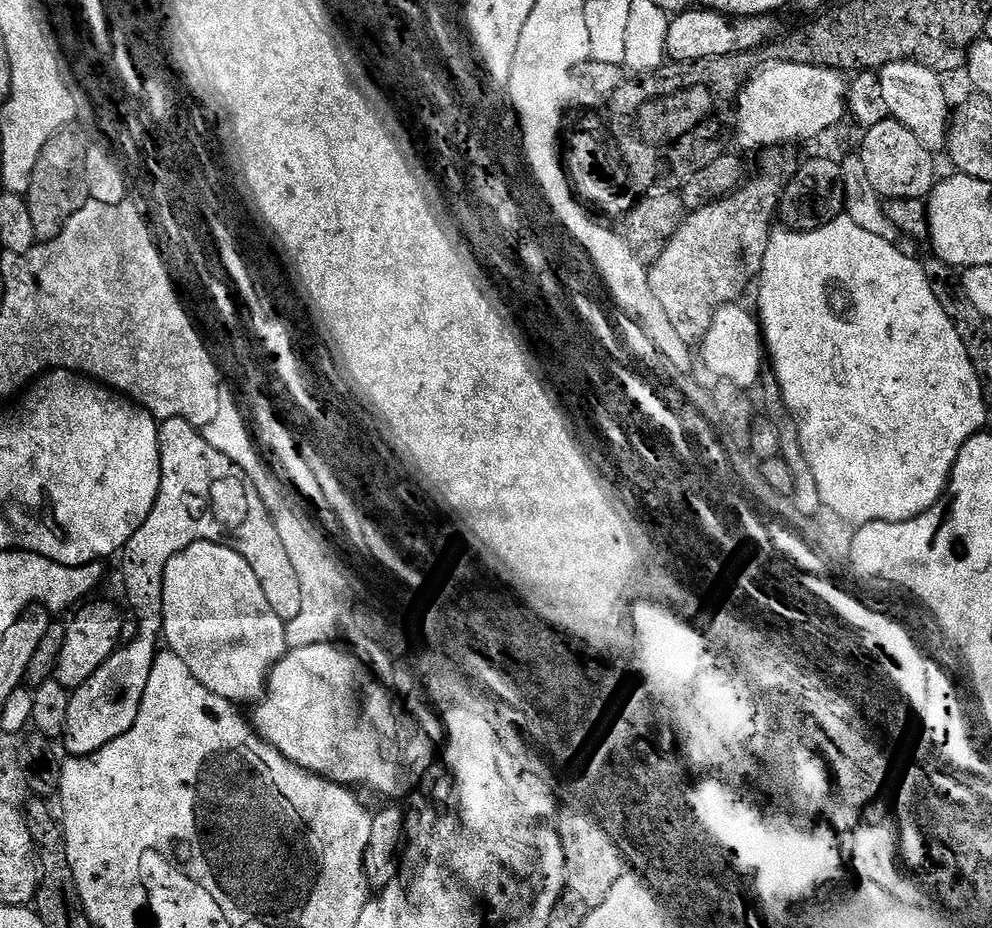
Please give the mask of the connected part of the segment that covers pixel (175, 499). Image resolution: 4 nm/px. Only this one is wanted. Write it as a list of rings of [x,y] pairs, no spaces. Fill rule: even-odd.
[[[175,416],[160,424],[160,489],[158,498],[142,526],[122,549],[124,556],[124,596],[132,607],[134,615],[140,619],[140,637],[132,640],[128,645],[117,647],[110,658],[82,686],[78,686],[69,698],[69,710],[62,735],[67,755],[72,758],[89,756],[102,746],[114,742],[122,734],[126,734],[135,719],[138,718],[139,707],[142,706],[143,695],[146,694],[150,672],[154,669],[154,662],[158,653],[156,643],[161,643],[164,630],[164,615],[162,614],[162,586],[164,585],[164,571],[172,556],[178,555],[199,540],[209,540],[215,544],[225,544],[230,550],[242,554],[254,570],[254,578],[258,578],[258,586],[262,586],[262,594],[266,594],[266,602],[270,602],[270,610],[278,614],[285,622],[298,618],[302,610],[302,586],[298,586],[298,573],[286,555],[286,545],[278,530],[274,530],[274,522],[262,502],[258,498],[258,490],[254,490],[254,482],[243,470],[226,454],[214,450],[210,442],[199,428],[195,428],[188,420]]]

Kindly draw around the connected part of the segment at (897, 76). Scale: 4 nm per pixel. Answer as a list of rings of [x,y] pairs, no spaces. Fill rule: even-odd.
[[[914,60],[894,62],[879,69],[882,91],[886,98],[888,115],[902,122],[933,154],[940,154],[948,147],[948,125],[950,123],[950,104],[944,93],[941,73],[918,64]]]

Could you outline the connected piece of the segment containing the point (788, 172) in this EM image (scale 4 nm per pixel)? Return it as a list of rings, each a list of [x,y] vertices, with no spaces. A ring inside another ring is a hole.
[[[784,146],[767,149],[761,155],[764,156],[760,160],[760,168],[764,171],[761,176],[753,175],[739,190],[724,200],[689,211],[674,238],[670,238],[666,250],[662,250],[660,257],[648,268],[654,297],[662,304],[662,310],[668,312],[670,322],[688,345],[703,341],[718,309],[724,303],[737,303],[741,299],[740,295],[751,284],[753,287],[754,281],[759,277],[762,262],[766,258],[766,246],[774,231],[772,219],[777,219],[780,197],[784,195],[785,178],[790,178],[798,170],[798,160],[796,164],[795,158],[788,152],[791,151]]]

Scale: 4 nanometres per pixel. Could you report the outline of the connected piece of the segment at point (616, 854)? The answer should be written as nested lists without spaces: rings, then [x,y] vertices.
[[[587,811],[584,812],[562,813],[558,831],[562,850],[566,854],[568,888],[579,894],[589,909],[593,909],[606,902],[610,890],[614,890],[618,880],[624,876],[626,861],[610,834],[606,834],[604,827]]]

